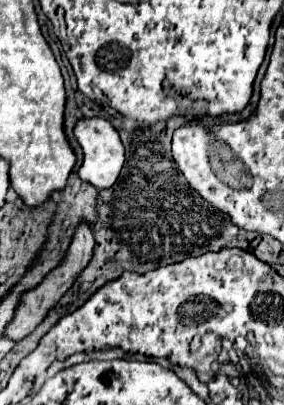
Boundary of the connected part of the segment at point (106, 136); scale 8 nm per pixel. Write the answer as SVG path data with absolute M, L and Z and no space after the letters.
M85 118L85 120L77 122L77 126L75 126L75 138L81 144L83 154L85 154L83 166L79 168L79 176L85 182L93 184L97 190L111 188L117 182L117 178L121 174L121 168L125 164L125 148L123 148L123 144L119 140L117 130L111 126L109 120L103 120L103 118Z

